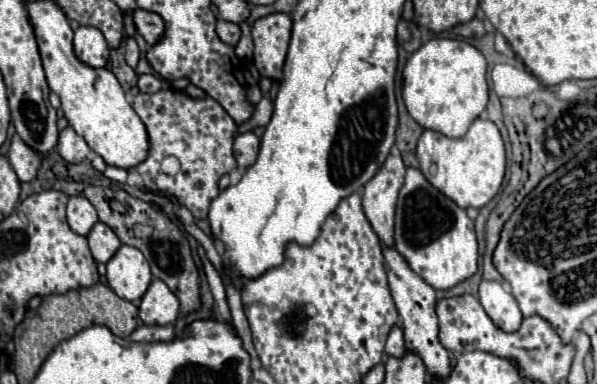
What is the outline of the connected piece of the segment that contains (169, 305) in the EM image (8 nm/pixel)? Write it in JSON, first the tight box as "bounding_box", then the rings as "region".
{"bounding_box":[139,279,179,325],"region":[[[155,279],[149,285],[147,293],[141,297],[139,319],[145,325],[169,325],[175,323],[177,317],[179,317],[177,297],[161,279]]]}

